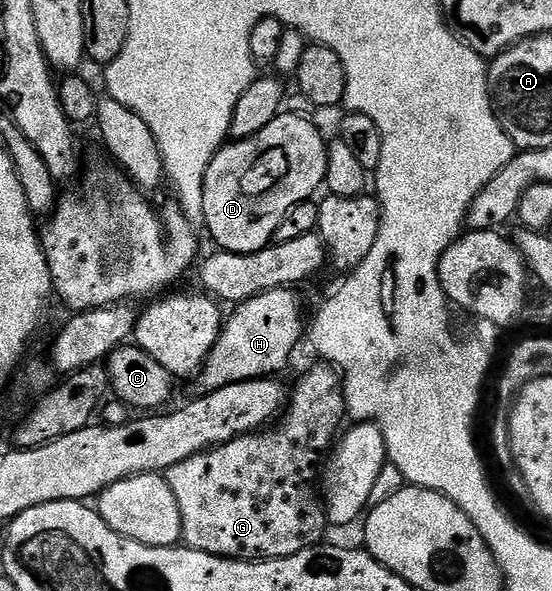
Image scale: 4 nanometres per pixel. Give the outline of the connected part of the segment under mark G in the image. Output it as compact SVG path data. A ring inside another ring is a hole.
M317 362L317 365L310 372L305 372L298 378L297 385L291 388L291 395L288 397L279 419L272 426L266 427L260 432L250 432L248 436L235 438L231 442L221 444L208 452L195 454L191 458L168 468L167 479L171 486L171 494L175 494L175 502L179 502L181 535L184 543L188 547L212 556L224 556L227 560L278 560L320 545L322 543L321 535L324 534L325 528L327 529L327 521L323 496L319 491L319 473L322 471L323 461L326 459L327 453L334 447L335 437L338 435L337 427L340 426L341 419L344 421L346 416L345 389L341 386L340 372L328 362Z

